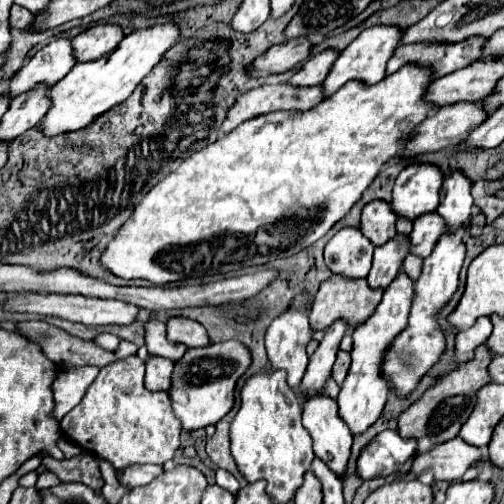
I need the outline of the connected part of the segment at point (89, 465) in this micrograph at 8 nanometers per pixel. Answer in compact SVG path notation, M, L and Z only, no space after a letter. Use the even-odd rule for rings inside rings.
M79 454L71 460L55 460L51 456L45 456L41 464L47 470L55 472L61 482L81 482L95 492L99 492L105 484L99 470L99 462L93 454Z

